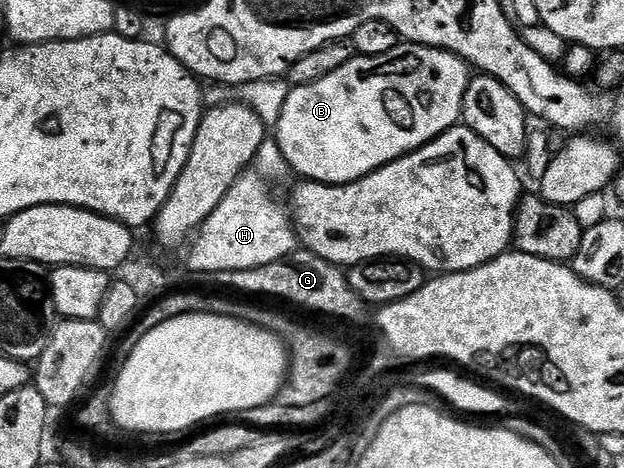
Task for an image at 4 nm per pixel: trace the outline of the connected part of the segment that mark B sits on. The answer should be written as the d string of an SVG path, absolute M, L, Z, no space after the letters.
M401 44L397 48L393 48L393 52L385 52L385 56L377 56L376 58L356 56L349 60L349 64L337 68L337 72L332 72L329 76L317 80L317 84L292 86L289 100L285 100L285 108L281 108L281 120L273 128L273 138L275 134L274 141L281 148L288 167L292 171L296 170L297 173L303 174L299 176L312 182L327 182L331 186L343 186L346 182L355 182L375 170L380 170L381 167L387 166L390 162L396 162L398 158L403 158L412 150L419 150L426 142L431 142L438 134L443 134L456 125L463 112L463 97L468 81L469 67L463 59L447 50L438 50L432 46Z

